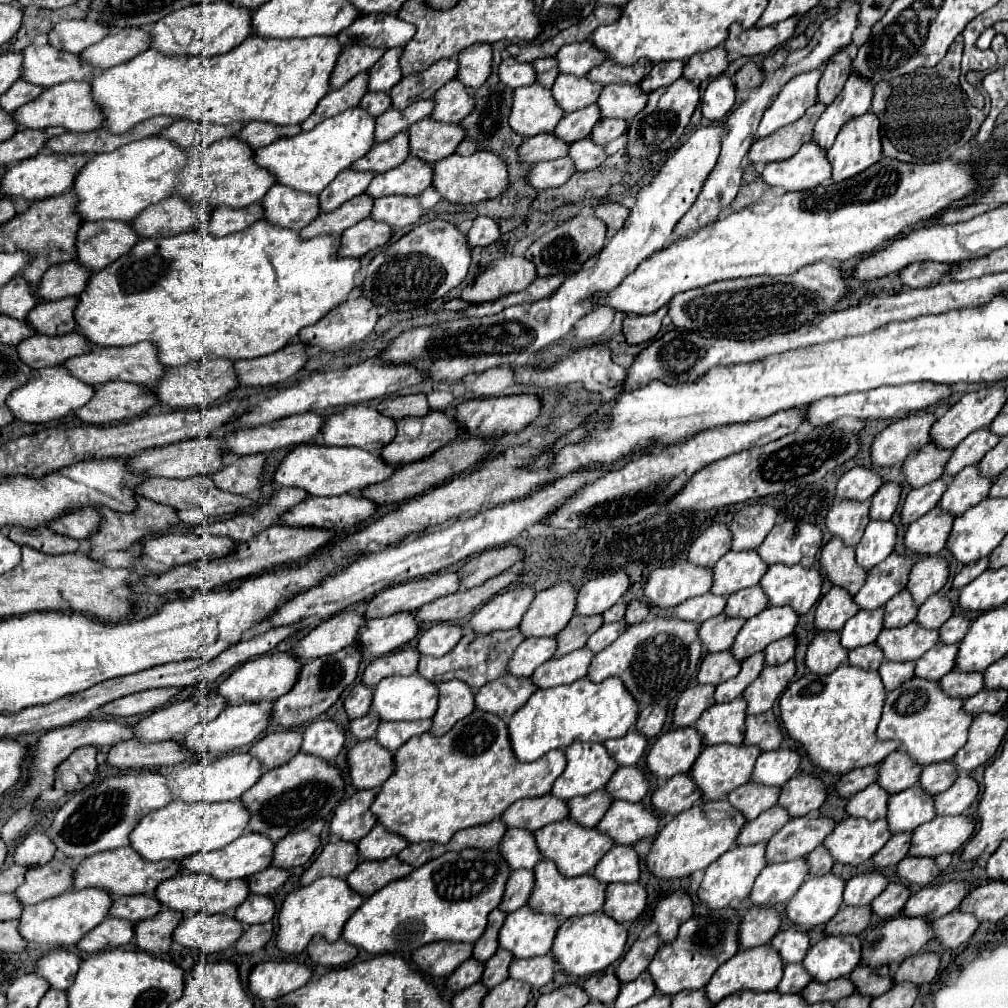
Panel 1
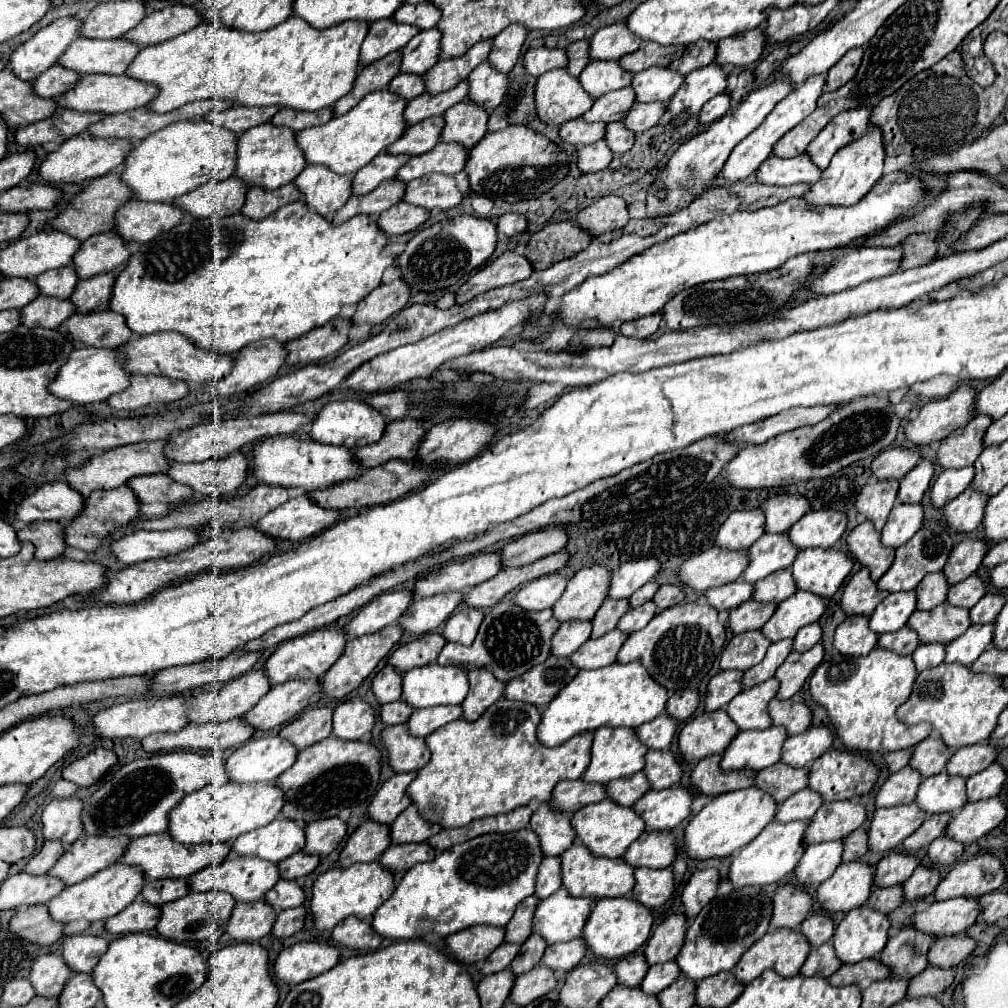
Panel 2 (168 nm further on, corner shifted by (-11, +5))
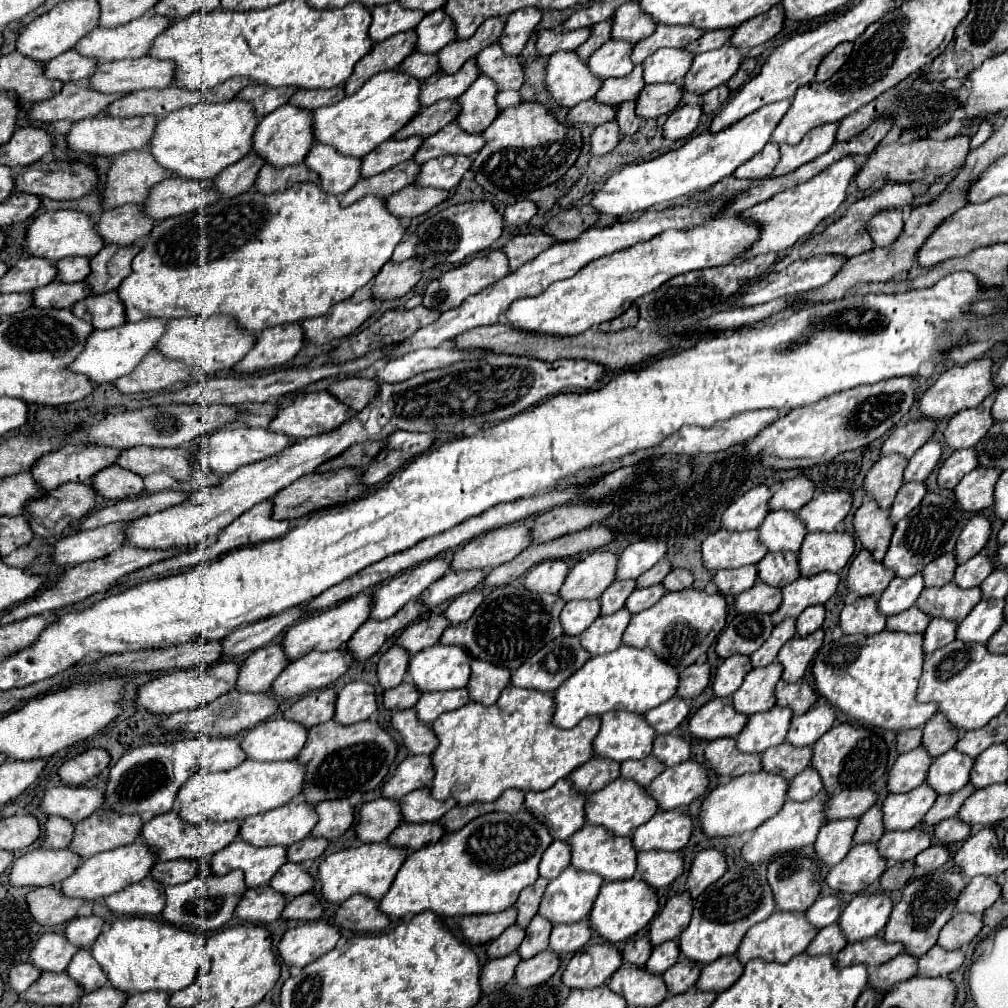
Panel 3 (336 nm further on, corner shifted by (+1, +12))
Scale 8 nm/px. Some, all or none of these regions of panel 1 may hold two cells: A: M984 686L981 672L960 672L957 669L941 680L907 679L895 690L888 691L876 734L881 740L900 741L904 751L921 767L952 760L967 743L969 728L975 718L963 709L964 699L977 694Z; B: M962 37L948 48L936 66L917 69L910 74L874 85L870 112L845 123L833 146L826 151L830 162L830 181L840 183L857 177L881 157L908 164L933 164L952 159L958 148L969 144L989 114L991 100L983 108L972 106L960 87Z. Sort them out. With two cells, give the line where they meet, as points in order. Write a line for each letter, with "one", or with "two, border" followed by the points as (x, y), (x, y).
A: two, border (938, 680), (940, 687), (950, 696), (964, 698)
B: two, border (870, 112), (879, 123), (882, 156)

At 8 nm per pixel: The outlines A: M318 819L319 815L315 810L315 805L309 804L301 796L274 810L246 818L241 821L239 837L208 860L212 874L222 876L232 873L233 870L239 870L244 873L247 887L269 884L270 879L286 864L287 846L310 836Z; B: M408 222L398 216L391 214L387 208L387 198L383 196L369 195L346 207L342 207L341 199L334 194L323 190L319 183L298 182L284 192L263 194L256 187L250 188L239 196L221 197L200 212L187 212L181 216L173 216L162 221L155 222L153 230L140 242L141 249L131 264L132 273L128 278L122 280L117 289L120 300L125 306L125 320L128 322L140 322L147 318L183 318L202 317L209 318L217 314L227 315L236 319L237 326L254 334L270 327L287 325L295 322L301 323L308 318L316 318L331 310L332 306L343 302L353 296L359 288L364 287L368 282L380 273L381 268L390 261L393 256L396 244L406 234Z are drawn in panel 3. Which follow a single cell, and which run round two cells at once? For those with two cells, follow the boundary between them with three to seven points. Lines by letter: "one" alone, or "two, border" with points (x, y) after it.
A: two, border (238, 837), (259, 846), (277, 844), (286, 846)
B: one

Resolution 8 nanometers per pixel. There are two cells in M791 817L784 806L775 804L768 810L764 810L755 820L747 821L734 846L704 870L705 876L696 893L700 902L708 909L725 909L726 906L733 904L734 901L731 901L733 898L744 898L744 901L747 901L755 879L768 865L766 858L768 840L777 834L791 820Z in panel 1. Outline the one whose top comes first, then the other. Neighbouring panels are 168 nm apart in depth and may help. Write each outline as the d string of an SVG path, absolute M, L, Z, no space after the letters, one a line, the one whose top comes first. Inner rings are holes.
M775 804L768 810L764 810L755 820L746 822L737 837L736 844L748 846L748 844L757 844L758 842L768 842L791 820L791 817L784 806Z
M767 842L748 844L748 846L735 843L716 862L712 862L704 870L705 876L703 876L703 880L698 888L699 890L696 893L700 902L704 903L708 909L725 909L726 906L733 904L734 901L731 901L733 898L744 898L744 901L747 901L755 879L759 877L759 873L768 865L766 847Z

